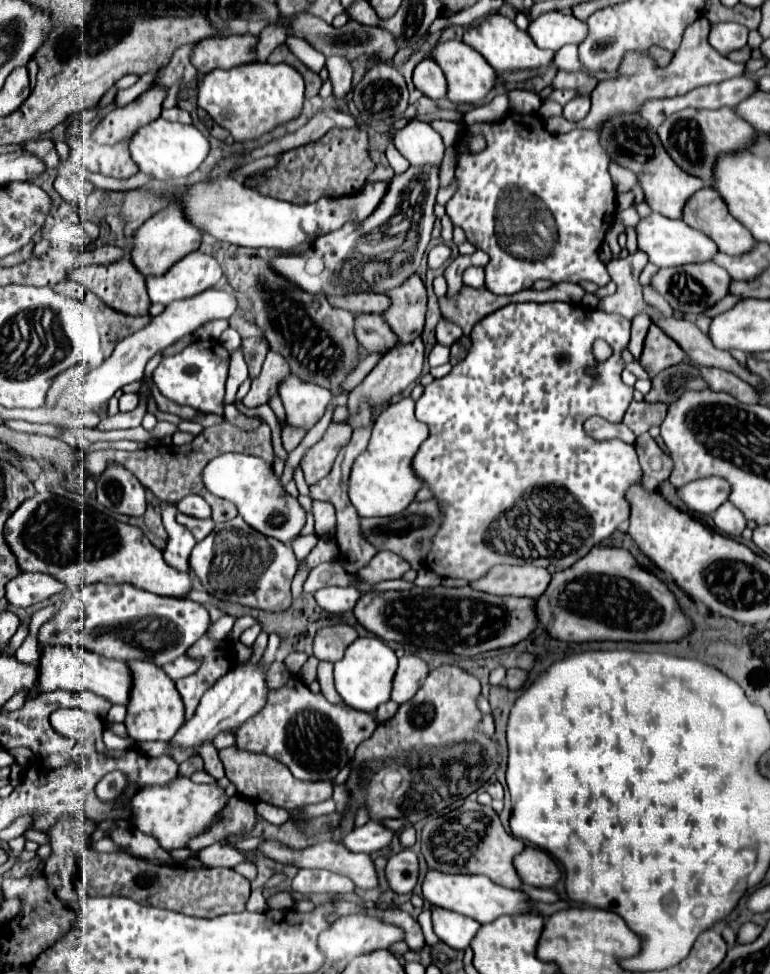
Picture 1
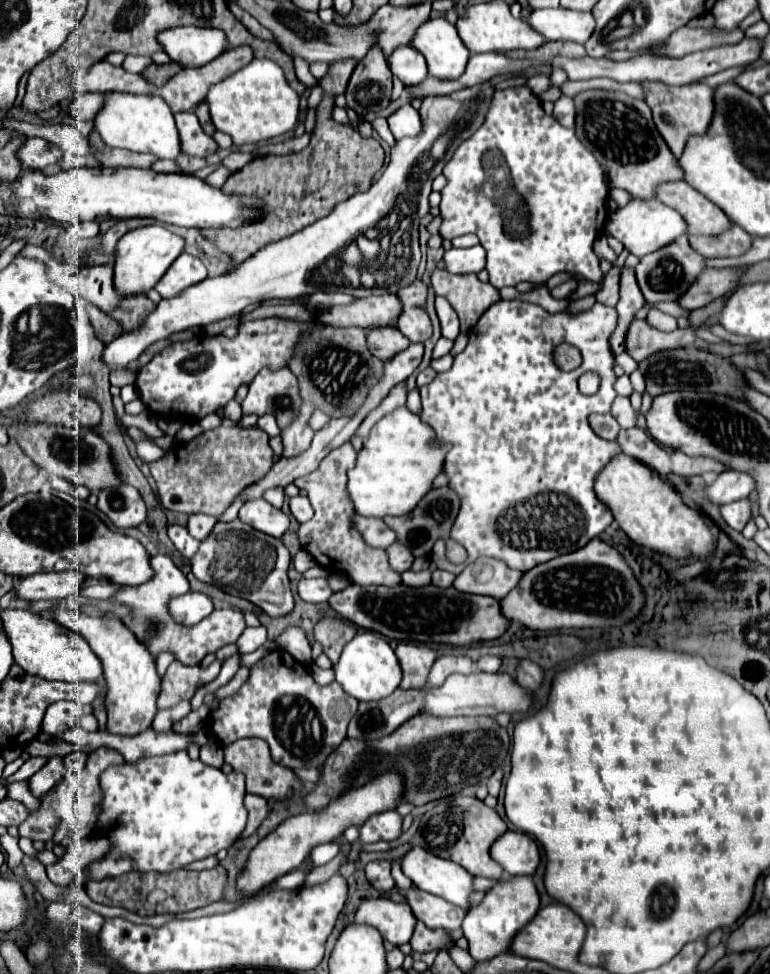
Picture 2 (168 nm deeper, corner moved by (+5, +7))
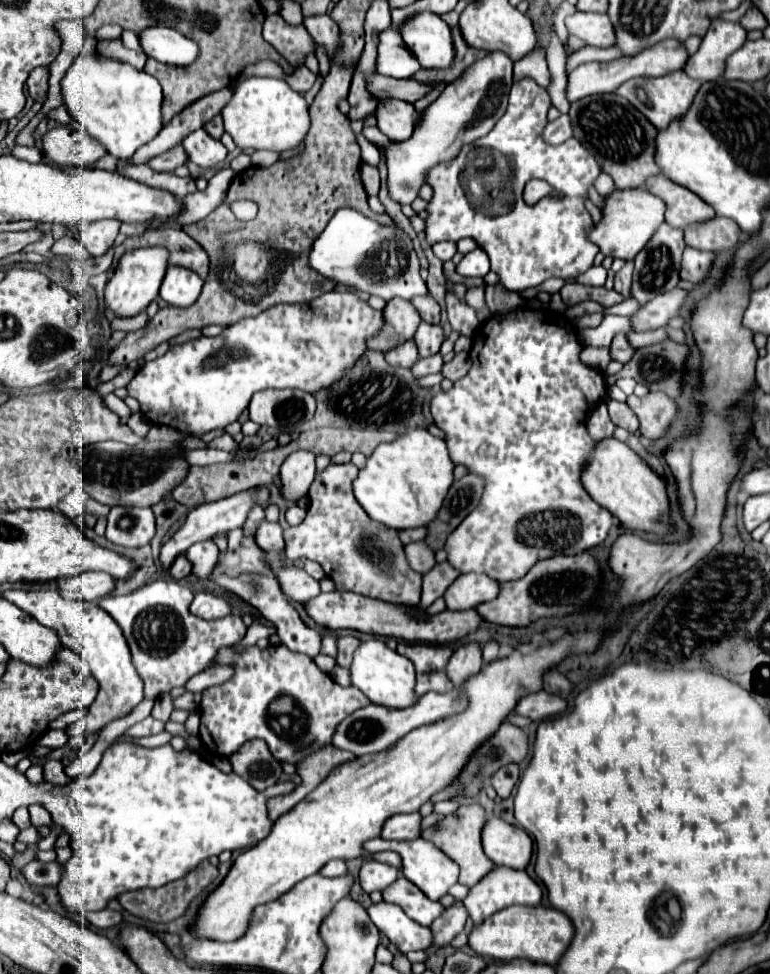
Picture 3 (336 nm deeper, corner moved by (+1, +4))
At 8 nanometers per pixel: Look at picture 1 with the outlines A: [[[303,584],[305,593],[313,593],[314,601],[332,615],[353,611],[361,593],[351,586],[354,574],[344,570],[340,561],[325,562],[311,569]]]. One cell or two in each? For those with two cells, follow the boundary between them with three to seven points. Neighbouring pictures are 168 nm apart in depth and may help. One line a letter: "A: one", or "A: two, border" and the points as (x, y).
A: two, border (350, 585), (325, 585), (313, 593)

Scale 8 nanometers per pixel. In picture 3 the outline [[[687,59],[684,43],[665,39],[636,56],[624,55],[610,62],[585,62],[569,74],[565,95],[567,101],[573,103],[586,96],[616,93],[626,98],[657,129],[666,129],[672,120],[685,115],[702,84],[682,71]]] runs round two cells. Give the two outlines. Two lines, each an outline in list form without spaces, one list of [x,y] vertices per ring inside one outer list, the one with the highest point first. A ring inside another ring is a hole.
[[[665,39],[646,50],[638,52],[636,56],[626,56],[610,60],[610,62],[585,62],[577,66],[568,76],[565,95],[569,103],[581,100],[586,96],[595,94],[616,93],[616,88],[624,84],[626,80],[632,80],[639,76],[664,76],[671,72],[682,71],[687,62],[688,53],[685,45],[675,39]]]
[[[683,71],[671,72],[664,76],[639,76],[626,80],[616,88],[616,94],[626,98],[657,129],[666,129],[672,120],[680,119],[693,103],[702,82],[689,78]]]

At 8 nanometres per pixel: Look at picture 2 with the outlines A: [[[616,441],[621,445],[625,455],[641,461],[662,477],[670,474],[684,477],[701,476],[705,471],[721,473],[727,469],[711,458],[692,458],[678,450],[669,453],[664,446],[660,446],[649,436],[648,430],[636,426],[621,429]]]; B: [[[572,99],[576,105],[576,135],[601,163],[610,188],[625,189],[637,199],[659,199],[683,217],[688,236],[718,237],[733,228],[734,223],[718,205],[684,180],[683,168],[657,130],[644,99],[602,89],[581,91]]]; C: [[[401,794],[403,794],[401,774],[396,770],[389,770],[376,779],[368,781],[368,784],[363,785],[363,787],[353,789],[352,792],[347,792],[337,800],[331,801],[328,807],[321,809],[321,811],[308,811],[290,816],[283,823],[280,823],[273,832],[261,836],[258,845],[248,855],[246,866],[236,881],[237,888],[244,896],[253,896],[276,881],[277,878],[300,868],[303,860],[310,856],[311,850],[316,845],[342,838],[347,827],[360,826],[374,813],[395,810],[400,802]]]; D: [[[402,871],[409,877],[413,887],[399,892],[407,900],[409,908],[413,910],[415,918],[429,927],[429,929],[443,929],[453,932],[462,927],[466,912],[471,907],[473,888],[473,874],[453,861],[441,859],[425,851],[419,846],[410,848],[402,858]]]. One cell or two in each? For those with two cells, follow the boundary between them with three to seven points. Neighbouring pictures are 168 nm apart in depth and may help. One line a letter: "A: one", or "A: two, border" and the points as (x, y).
A: one
B: two, border (683, 180), (661, 183), (655, 190), (656, 197)
C: one
D: two, border (413, 886), (436, 894), (457, 904), (466, 911)

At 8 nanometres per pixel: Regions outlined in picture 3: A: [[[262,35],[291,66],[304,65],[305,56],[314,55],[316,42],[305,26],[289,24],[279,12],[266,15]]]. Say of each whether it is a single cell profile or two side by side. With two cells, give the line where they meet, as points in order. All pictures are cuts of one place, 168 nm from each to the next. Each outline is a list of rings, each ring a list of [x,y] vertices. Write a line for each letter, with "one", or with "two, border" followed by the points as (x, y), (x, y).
A: one

